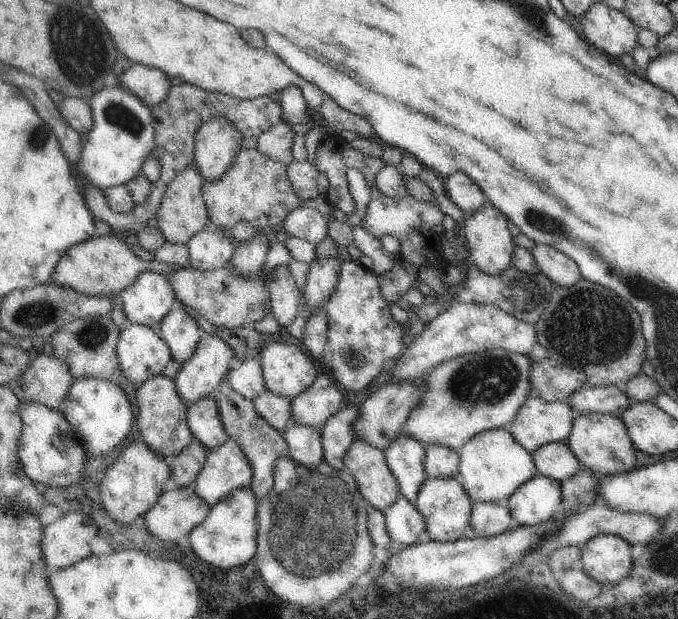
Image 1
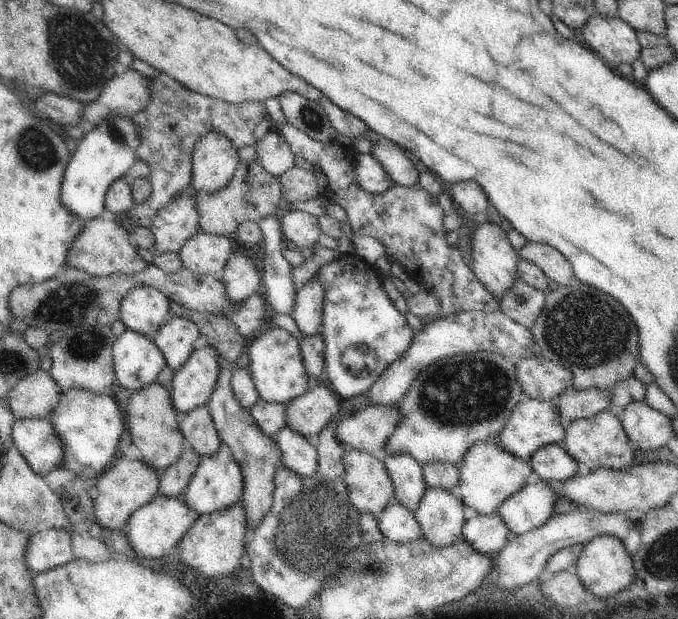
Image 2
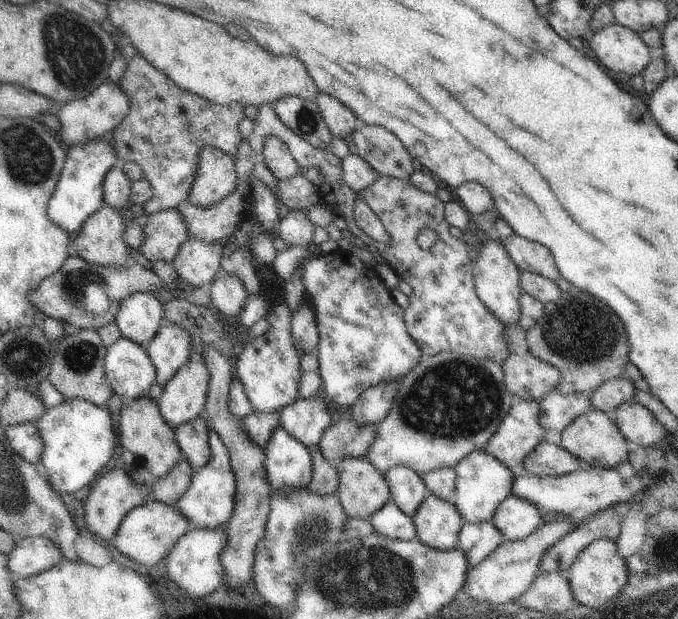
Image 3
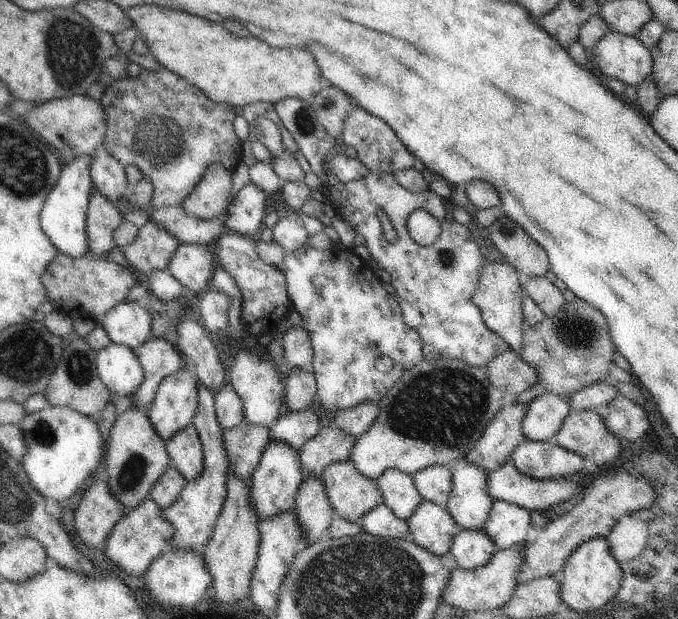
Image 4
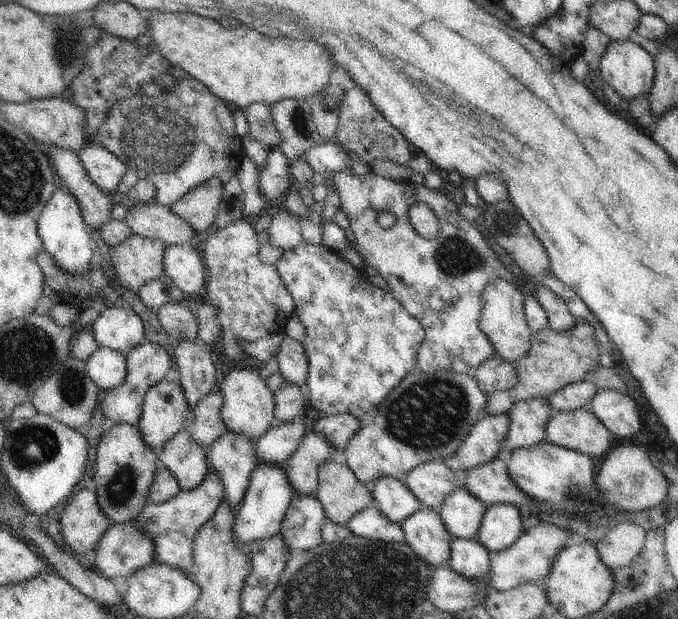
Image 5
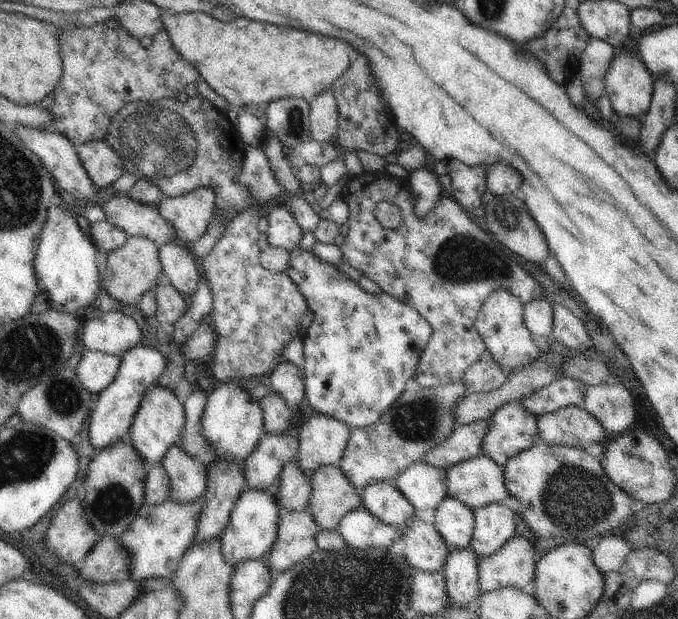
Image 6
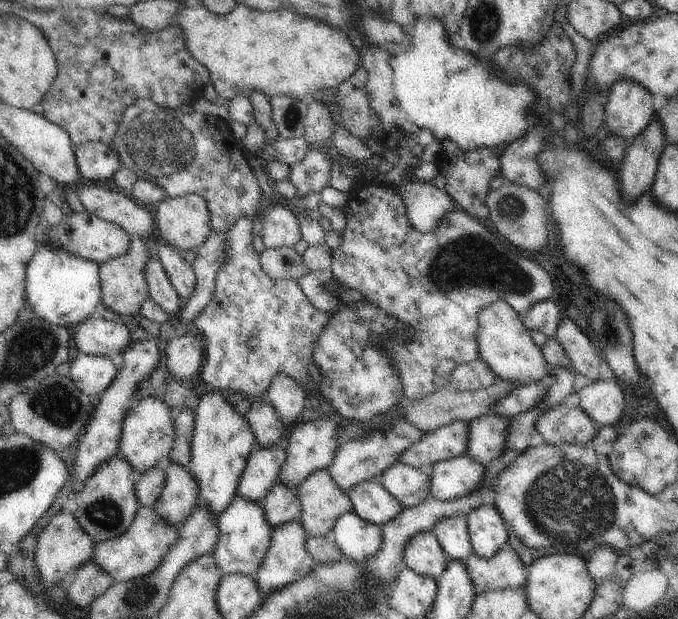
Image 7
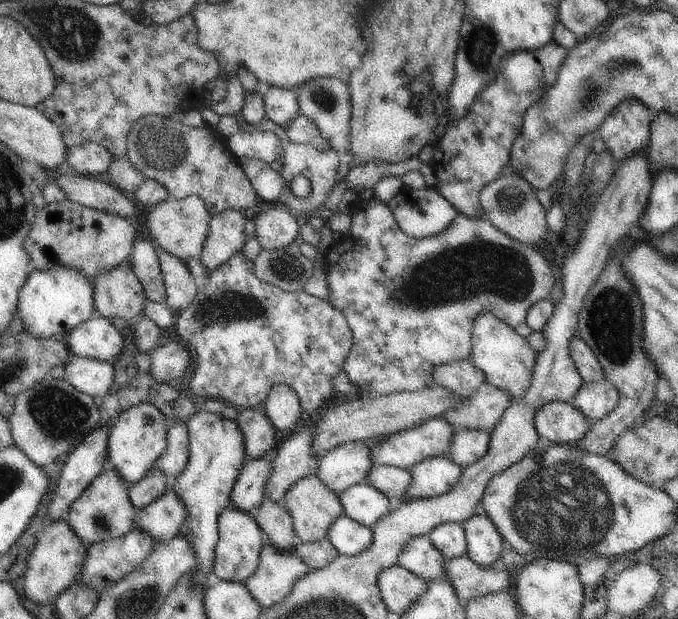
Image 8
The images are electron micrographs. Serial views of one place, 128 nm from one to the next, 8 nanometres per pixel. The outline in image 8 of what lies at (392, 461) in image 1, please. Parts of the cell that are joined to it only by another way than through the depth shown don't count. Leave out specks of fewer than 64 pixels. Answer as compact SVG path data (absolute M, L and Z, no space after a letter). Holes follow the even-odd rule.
M366 481L356 483L338 494L343 514L372 528L388 512L389 498Z

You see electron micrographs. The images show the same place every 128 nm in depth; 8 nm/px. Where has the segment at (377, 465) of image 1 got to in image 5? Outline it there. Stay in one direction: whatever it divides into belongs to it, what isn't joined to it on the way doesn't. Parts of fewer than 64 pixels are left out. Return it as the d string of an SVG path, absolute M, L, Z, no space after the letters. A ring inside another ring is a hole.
M340 458L324 463L318 471L318 488L316 498L320 500L326 519L334 524L347 525L358 512L366 510L374 503L371 487L362 484L350 467Z

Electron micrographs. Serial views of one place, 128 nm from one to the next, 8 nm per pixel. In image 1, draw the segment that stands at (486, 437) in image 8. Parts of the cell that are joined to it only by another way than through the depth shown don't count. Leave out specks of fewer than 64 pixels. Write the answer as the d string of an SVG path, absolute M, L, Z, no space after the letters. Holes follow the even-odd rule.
M586 384L582 390L570 396L568 403L572 406L574 419L590 413L602 413L622 418L633 401L623 388L618 386L593 387Z

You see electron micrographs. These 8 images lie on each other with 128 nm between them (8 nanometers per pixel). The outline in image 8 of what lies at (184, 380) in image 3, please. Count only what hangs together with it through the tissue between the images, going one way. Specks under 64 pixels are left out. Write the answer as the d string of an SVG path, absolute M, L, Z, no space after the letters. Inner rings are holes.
M142 403L122 411L113 422L108 440L107 467L113 468L130 485L142 480L168 448L166 416L150 403Z

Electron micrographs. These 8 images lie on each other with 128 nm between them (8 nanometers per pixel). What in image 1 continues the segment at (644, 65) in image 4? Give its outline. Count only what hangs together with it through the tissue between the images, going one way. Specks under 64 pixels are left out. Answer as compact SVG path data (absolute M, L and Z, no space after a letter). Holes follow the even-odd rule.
M604 2L590 6L582 26L586 40L600 52L614 58L630 54L636 48L641 30L628 16L606 6Z

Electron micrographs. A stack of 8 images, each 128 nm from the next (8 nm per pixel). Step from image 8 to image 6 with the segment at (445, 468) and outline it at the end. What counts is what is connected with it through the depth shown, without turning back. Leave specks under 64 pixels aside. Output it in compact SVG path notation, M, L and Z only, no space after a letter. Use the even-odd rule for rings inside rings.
M484 455L460 462L446 471L447 496L462 500L472 509L500 502L510 496L503 470Z

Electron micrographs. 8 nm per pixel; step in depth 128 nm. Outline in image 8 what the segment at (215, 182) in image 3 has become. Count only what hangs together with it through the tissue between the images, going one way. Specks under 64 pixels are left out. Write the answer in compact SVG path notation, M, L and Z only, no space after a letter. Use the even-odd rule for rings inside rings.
M190 195L183 199L170 199L157 204L146 220L146 228L152 240L168 254L186 261L200 256L209 233L211 214L200 196Z

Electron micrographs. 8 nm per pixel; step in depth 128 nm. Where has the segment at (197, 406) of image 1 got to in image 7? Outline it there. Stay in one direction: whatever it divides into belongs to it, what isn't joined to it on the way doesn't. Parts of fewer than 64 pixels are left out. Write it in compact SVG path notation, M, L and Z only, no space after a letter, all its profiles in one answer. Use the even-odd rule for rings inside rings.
M169 462L160 498L152 505L156 514L172 526L181 526L197 507L198 482L182 464Z

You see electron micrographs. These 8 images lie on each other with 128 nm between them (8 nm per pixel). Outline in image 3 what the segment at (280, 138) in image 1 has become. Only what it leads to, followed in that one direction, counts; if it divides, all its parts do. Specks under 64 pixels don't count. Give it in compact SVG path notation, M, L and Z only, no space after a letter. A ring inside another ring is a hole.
M274 135L264 137L259 161L270 170L278 182L300 174L298 162L293 158L288 146Z

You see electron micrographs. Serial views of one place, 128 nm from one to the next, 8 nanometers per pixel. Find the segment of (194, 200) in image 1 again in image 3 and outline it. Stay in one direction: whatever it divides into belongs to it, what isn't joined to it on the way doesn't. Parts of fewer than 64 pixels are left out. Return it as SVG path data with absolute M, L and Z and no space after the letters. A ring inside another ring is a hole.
M175 208L148 216L148 224L146 224L143 230L145 233L144 243L139 250L135 251L135 257L139 260L145 258L152 262L163 261L172 263L177 256L180 246L186 240L189 240L183 217Z

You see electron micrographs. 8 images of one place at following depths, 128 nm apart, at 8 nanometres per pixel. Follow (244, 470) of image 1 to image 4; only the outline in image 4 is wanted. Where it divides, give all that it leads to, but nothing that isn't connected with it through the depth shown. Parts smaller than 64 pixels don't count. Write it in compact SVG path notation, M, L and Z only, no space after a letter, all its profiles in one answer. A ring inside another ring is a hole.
M202 381L198 382L198 410L196 416L192 419L191 424L196 426L198 436L202 444L204 452L204 470L198 478L187 481L184 490L180 492L178 500L170 506L170 508L162 509L164 520L168 520L174 528L174 540L170 542L169 549L182 548L182 550L203 550L210 542L218 516L222 514L222 508L226 504L226 496L228 496L228 470L230 458L224 446L224 430L218 424L216 412L213 402L214 394L212 390L208 390Z

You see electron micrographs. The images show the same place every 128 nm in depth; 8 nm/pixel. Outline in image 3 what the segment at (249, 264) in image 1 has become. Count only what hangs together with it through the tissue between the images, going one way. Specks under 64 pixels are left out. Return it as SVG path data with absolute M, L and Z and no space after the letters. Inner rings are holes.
M226 274L223 278L214 281L207 287L207 290L211 294L210 300L212 301L212 306L220 315L223 315L224 318L238 318L249 296L243 282L237 276L230 274Z

